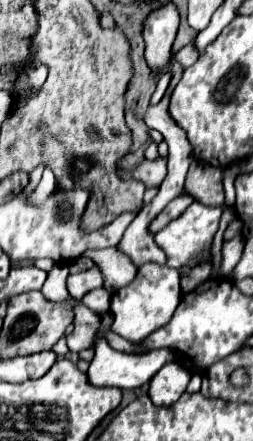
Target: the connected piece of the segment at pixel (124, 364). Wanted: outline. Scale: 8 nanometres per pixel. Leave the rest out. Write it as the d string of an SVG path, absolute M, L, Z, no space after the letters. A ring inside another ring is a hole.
M106 313L102 316L102 325L96 336L96 349L94 349L94 359L88 367L88 381L96 387L118 387L118 389L136 389L142 387L144 383L148 383L154 373L158 369L162 369L166 363L176 359L176 353L172 353L172 349L156 349L156 351L148 351L144 357L124 357L124 353L114 351L105 339L104 333L110 329L113 323L112 315Z

